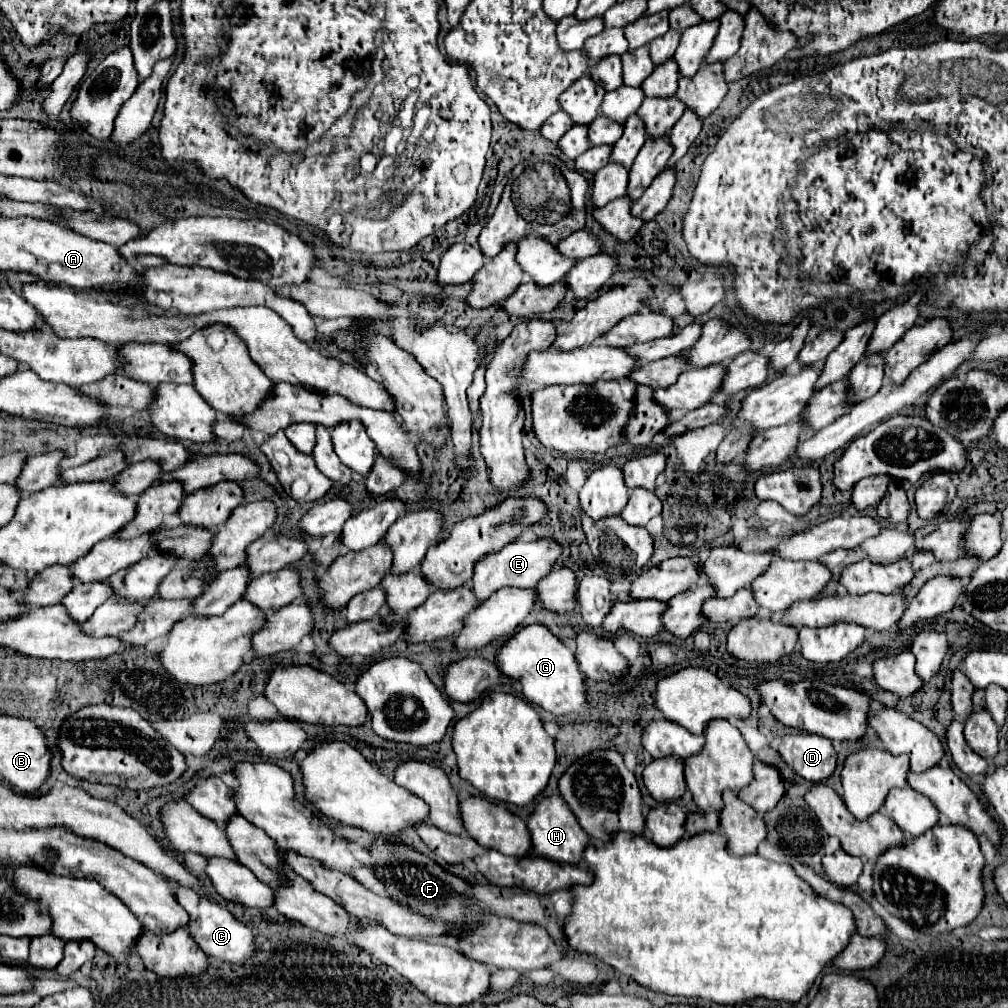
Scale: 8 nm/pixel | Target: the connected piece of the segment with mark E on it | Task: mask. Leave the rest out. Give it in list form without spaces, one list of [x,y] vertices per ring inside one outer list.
[[[533,540],[533,542],[511,542],[503,550],[495,554],[483,556],[475,562],[475,574],[471,578],[471,590],[475,592],[477,600],[487,600],[495,590],[503,586],[511,588],[535,588],[535,584],[549,574],[553,564],[561,554],[561,546],[553,540]]]

